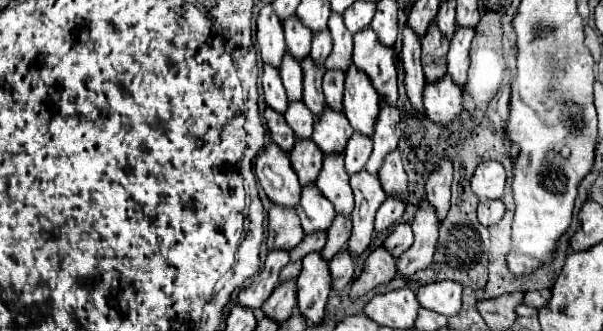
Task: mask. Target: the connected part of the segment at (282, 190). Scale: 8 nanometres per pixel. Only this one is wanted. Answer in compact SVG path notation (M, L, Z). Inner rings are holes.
M275 143L259 153L255 161L255 175L271 203L293 209L299 205L301 185L289 163L289 155L279 151Z

